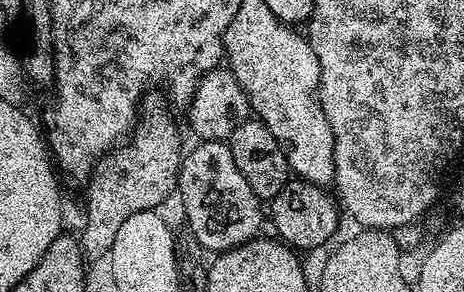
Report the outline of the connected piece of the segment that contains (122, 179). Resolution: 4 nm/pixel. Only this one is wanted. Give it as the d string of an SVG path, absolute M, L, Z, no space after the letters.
M156 104L150 105L142 116L143 112L130 139L107 152L97 162L96 169L87 181L88 225L84 233L78 236L85 257L107 257L114 246L118 228L126 218L140 211L159 209L159 204L166 203L171 196L173 199L177 191L182 151L176 124L167 110Z

